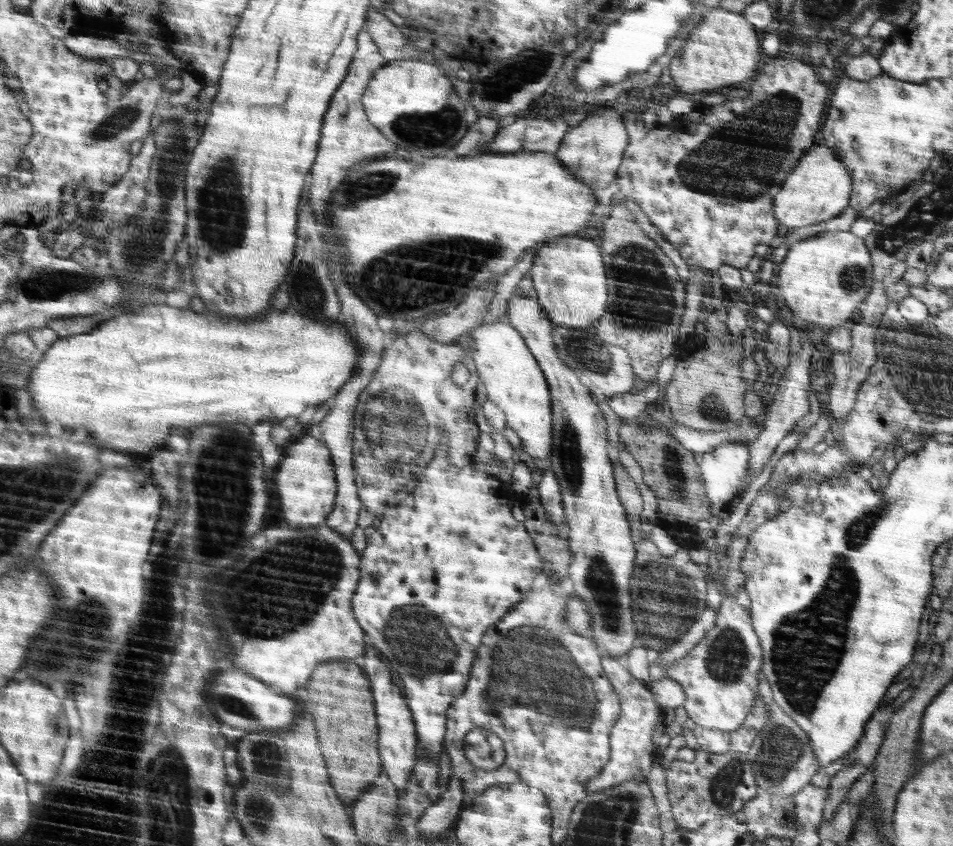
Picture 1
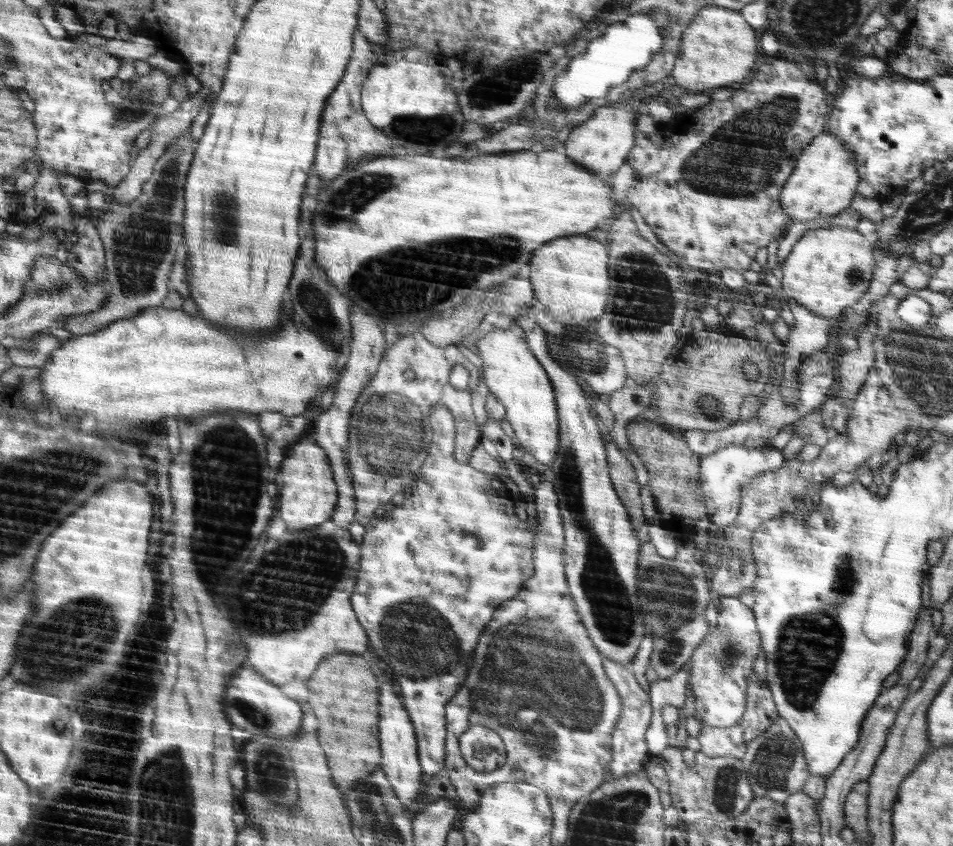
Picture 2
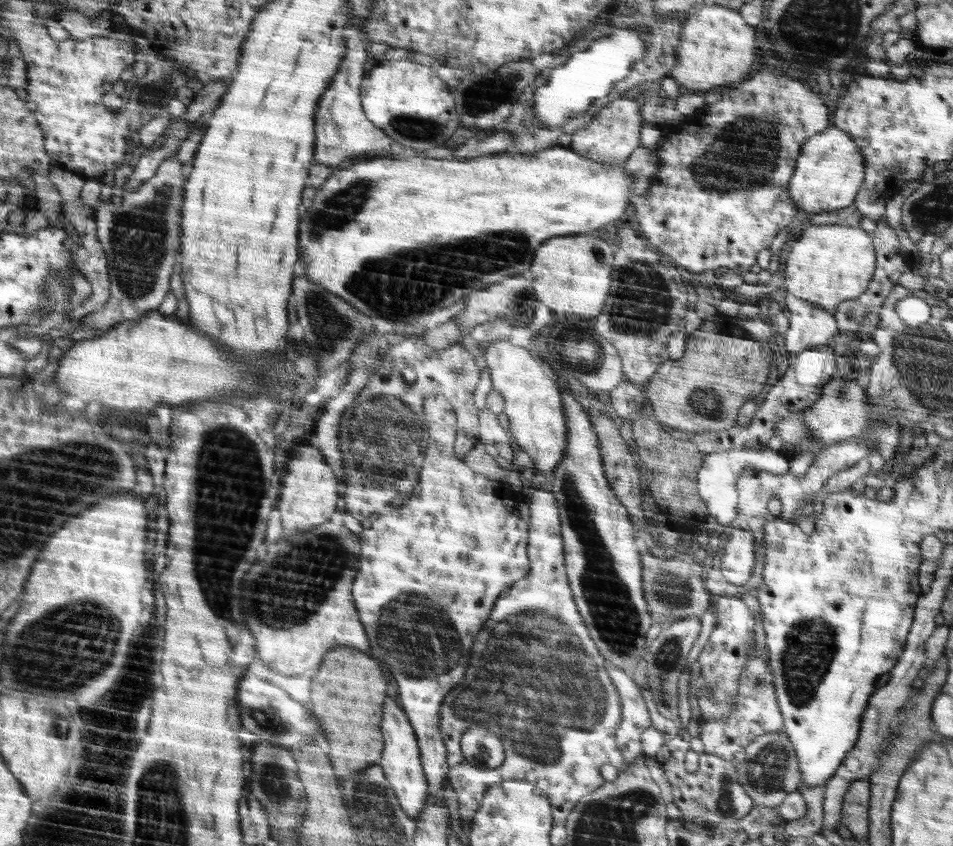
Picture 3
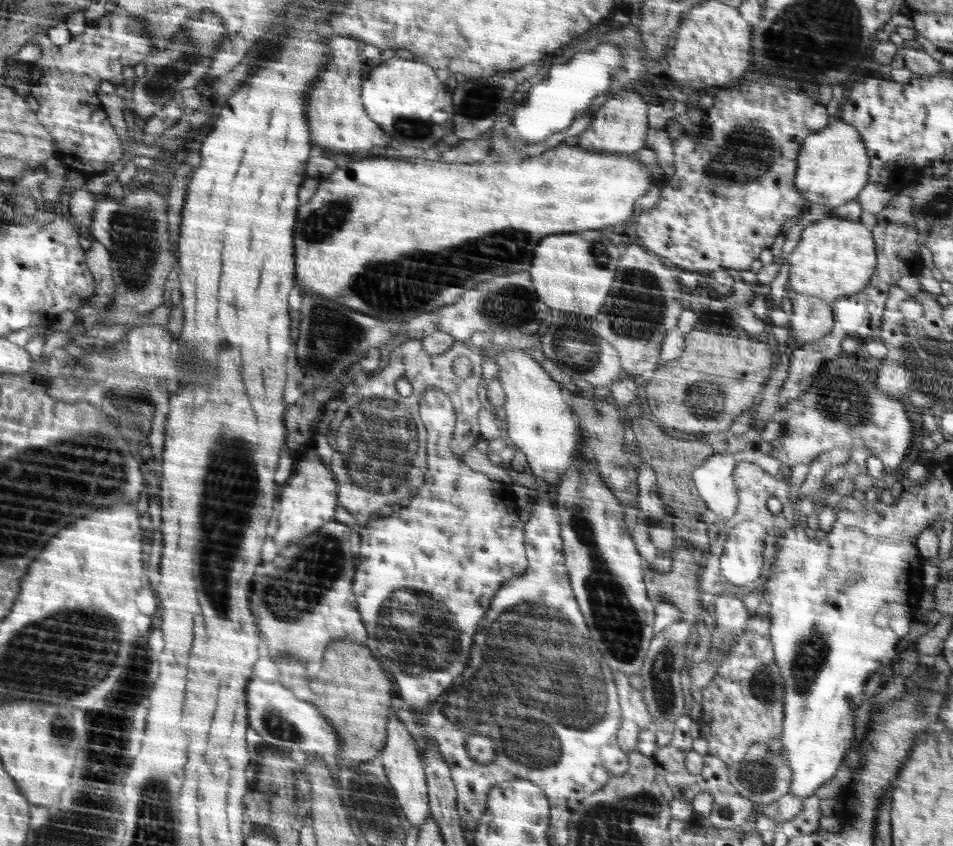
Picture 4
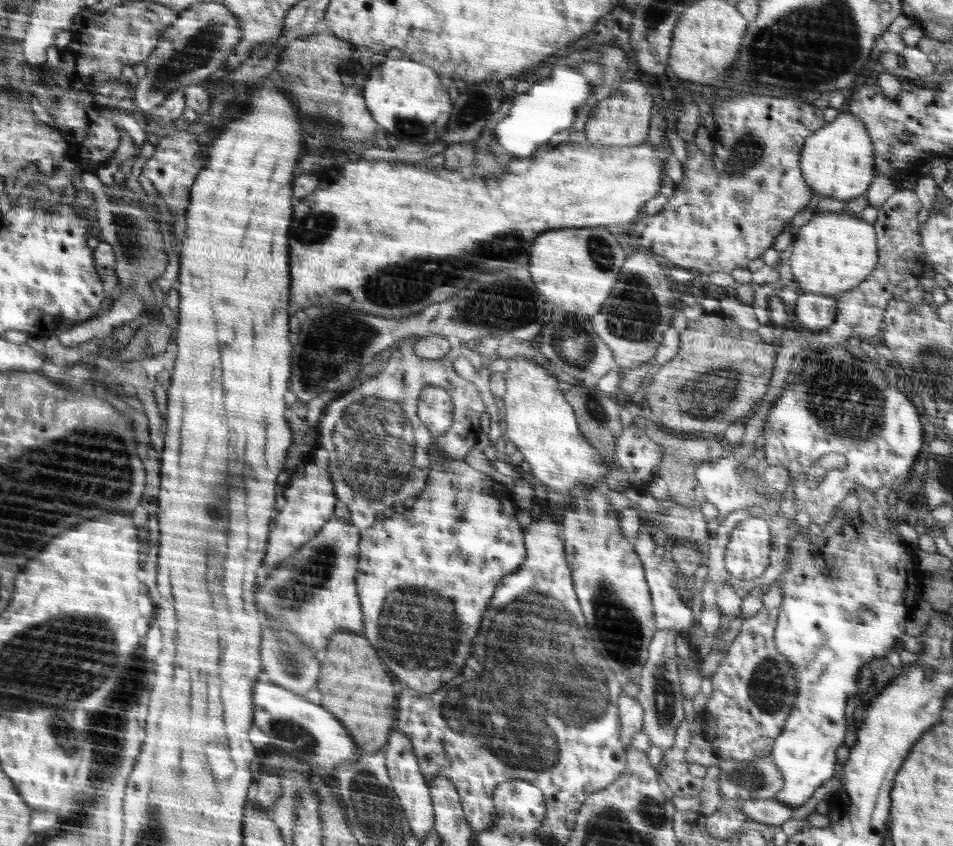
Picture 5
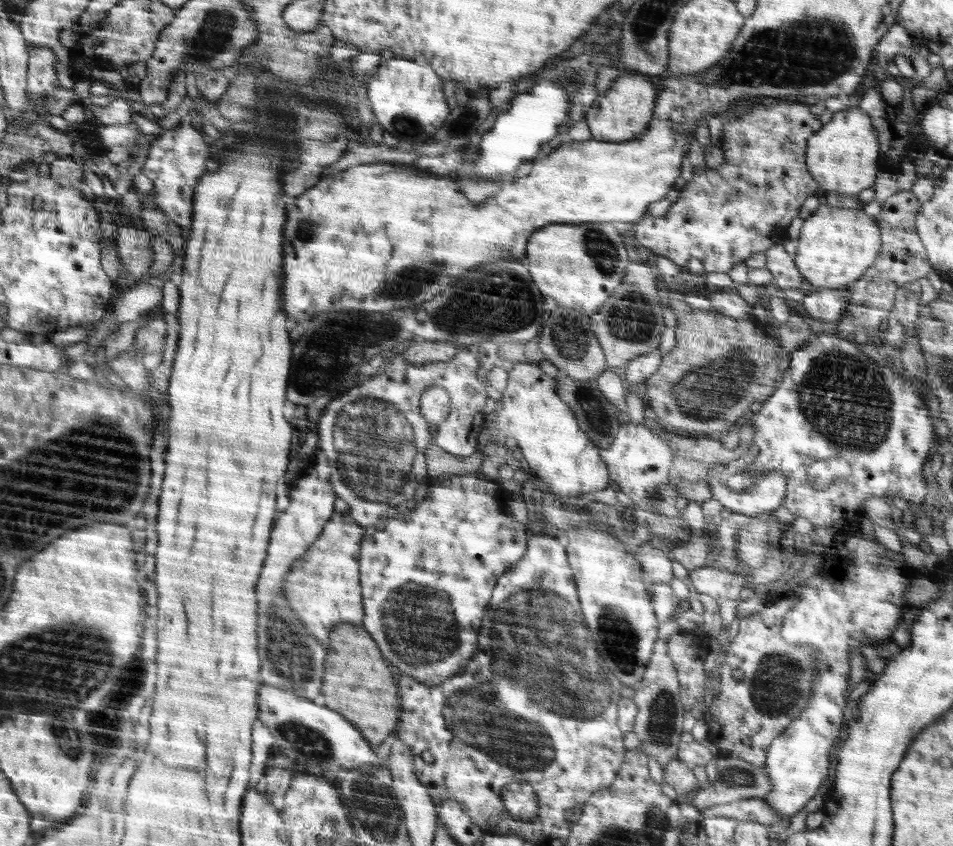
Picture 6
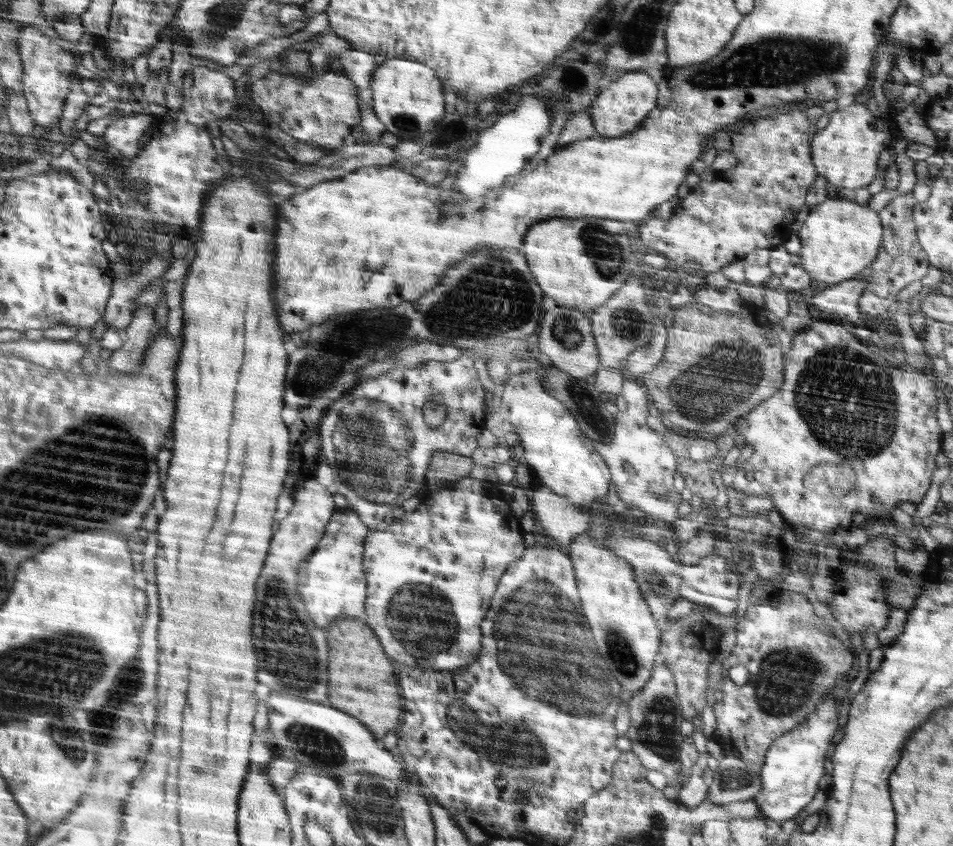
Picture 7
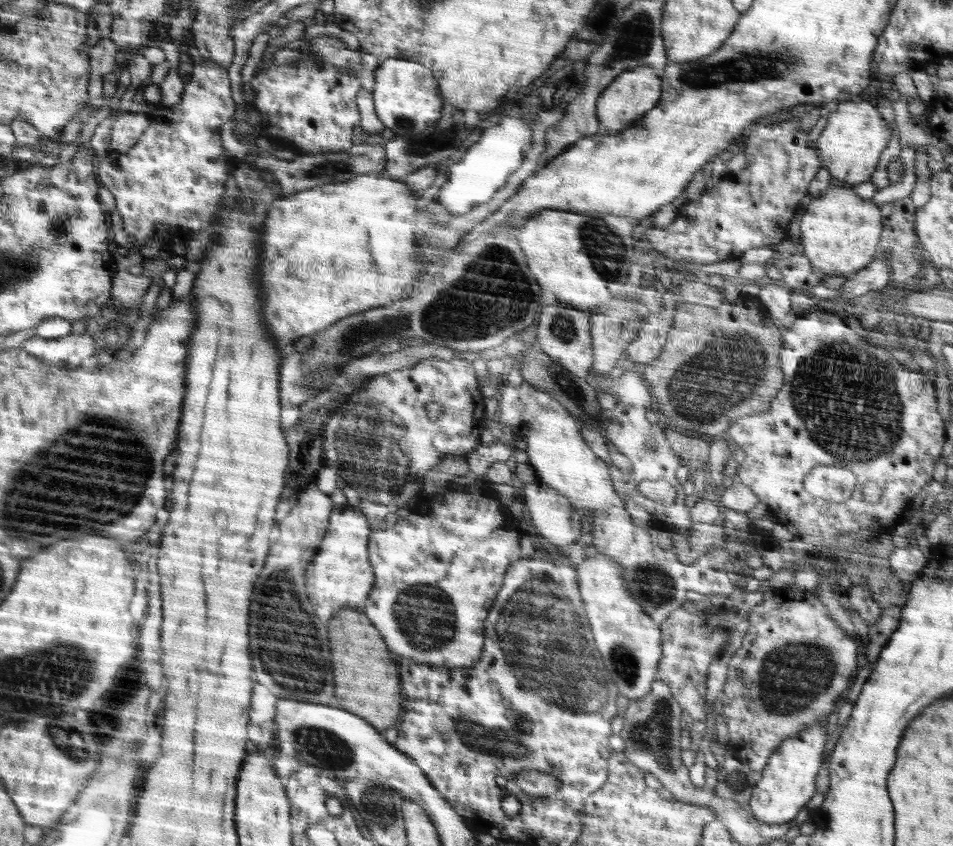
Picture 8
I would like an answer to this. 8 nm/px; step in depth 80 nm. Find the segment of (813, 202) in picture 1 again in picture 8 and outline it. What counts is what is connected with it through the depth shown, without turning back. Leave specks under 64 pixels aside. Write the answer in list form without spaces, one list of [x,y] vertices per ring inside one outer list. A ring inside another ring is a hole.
[[[852,99],[832,107],[828,122],[817,139],[822,166],[830,173],[833,183],[841,186],[854,187],[874,180],[874,172],[878,172],[878,164],[882,164],[882,152],[894,144],[890,120],[882,116],[882,108],[878,108],[874,100]]]

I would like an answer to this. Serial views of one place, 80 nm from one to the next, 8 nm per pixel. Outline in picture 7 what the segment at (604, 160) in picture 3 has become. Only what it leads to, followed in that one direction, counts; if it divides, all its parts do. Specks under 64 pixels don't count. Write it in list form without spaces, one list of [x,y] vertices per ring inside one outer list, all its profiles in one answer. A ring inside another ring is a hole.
[[[630,71],[616,76],[601,89],[592,101],[592,106],[588,108],[596,135],[616,138],[638,130],[648,113],[657,106],[658,93],[659,88],[656,88],[649,72]]]

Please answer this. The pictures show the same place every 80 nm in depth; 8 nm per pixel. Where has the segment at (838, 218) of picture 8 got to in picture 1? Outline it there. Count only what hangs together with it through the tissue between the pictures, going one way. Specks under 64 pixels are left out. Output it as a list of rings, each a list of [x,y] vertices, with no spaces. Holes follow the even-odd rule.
[[[850,232],[824,233],[793,244],[777,268],[781,309],[818,328],[841,328],[873,286],[873,260],[869,246]]]

